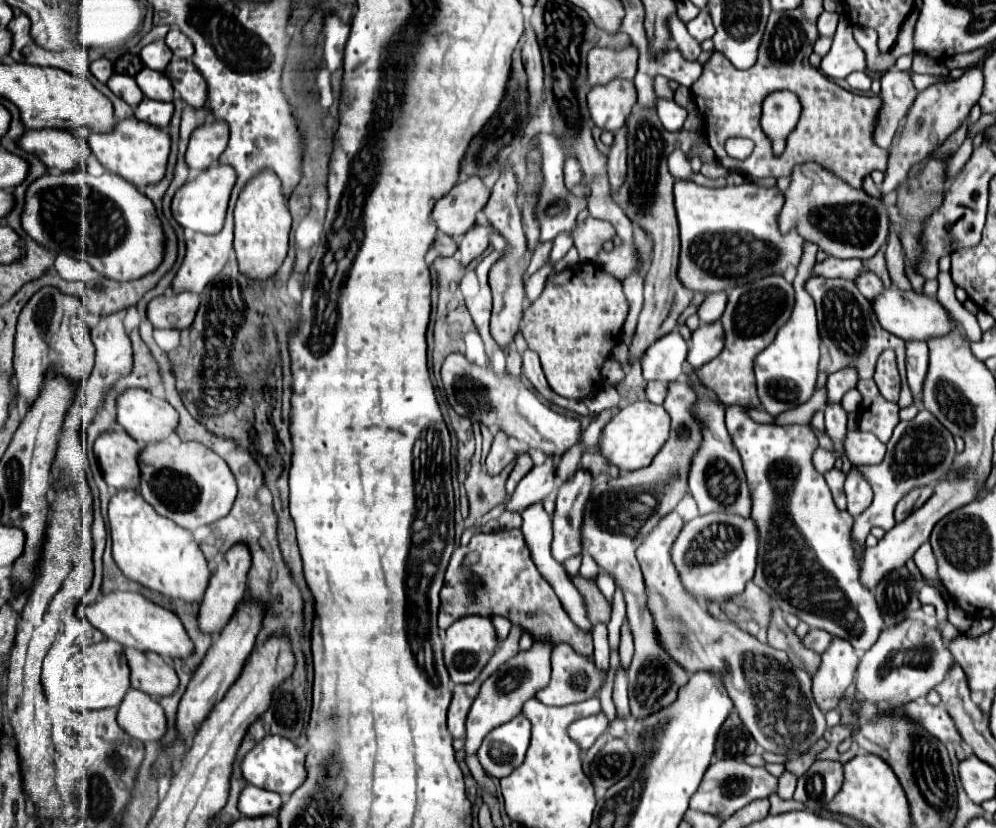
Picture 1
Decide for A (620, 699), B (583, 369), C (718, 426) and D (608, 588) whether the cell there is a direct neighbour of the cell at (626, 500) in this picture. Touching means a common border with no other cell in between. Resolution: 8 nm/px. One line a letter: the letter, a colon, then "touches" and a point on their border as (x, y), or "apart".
A: touches (628, 696)
B: apart
C: touches (700, 433)
D: touches (609, 575)

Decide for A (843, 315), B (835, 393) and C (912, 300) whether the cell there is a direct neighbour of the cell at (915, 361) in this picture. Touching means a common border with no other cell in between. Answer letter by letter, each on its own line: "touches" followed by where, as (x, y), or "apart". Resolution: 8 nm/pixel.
A: touches (906, 373)
B: apart
C: touches (916, 340)

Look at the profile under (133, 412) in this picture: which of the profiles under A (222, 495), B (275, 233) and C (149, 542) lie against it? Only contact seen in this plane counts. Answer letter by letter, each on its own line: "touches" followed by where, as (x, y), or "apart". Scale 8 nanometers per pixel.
A: touches (155, 442)
B: apart
C: apart

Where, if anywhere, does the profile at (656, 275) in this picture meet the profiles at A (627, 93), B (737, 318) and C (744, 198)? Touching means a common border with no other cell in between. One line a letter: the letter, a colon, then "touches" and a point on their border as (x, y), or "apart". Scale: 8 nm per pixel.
A: touches (630, 113)
B: apart
C: touches (679, 241)

